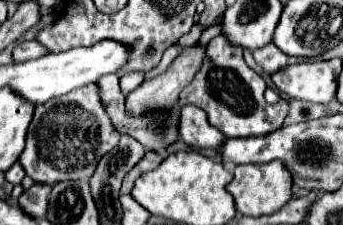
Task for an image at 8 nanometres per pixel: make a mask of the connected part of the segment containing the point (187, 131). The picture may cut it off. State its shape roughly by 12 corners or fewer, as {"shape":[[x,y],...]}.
{"shape":[[183,106],[179,136],[193,150],[219,148],[225,136],[197,106]]}

